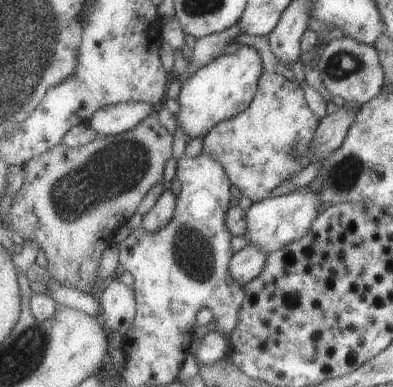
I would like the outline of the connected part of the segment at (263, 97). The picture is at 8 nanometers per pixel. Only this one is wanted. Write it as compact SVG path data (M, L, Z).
M263 72L248 107L242 109L238 115L216 123L216 126L212 127L203 138L201 153L210 155L222 165L229 184L235 186L240 191L240 195L248 198L252 203L258 202L268 198L272 189L289 180L308 165L306 151L308 145L312 143L318 123L318 119L308 109L303 91L295 78L288 81L282 75Z

